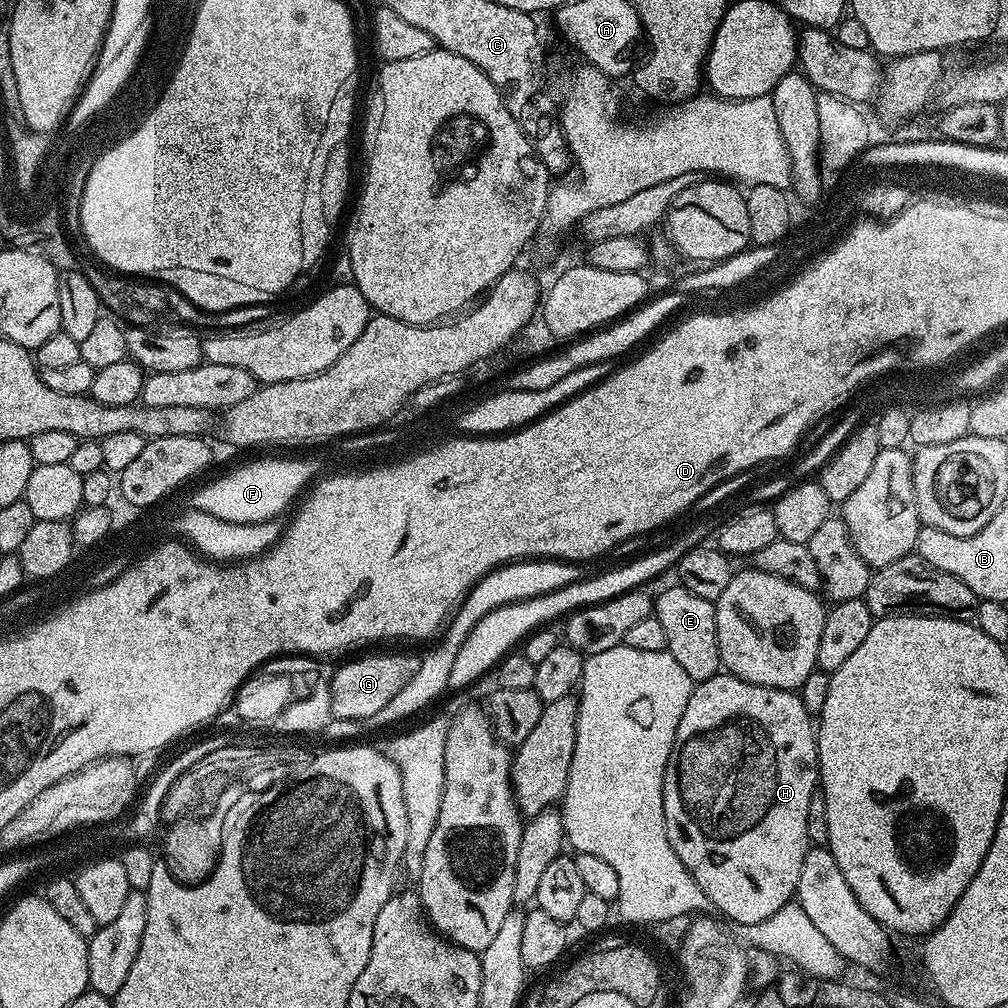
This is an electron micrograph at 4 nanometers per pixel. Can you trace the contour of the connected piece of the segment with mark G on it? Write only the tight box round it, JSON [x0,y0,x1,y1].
[330,654,423,720]

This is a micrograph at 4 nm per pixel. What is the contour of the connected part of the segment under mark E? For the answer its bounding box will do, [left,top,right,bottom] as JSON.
[654,582,722,681]

